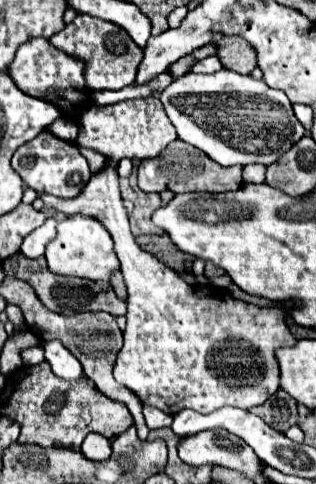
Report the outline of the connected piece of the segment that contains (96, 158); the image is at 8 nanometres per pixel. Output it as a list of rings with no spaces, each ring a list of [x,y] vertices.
[[[79,147],[79,151],[81,151],[81,155],[87,159],[87,163],[89,163],[89,167],[91,167],[91,173],[93,173],[93,175],[107,167],[107,159],[105,159],[103,155],[95,153],[93,149],[83,149],[83,147]]]

